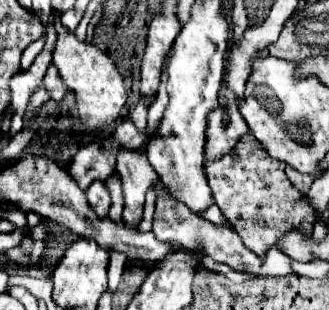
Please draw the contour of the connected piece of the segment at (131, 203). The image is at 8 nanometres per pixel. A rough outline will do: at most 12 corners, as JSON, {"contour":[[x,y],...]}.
{"contour":[[121,150],[117,172],[125,196],[123,222],[137,228],[145,192],[157,180],[149,160]]}

